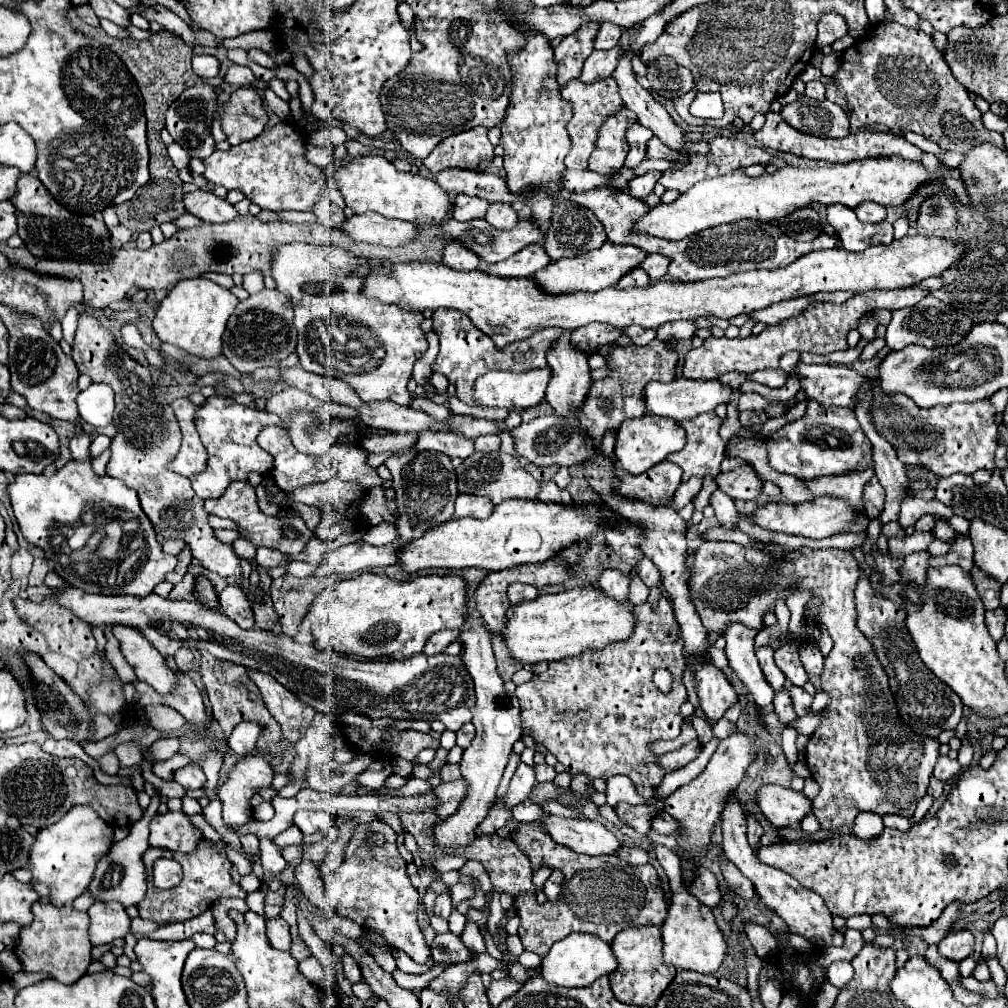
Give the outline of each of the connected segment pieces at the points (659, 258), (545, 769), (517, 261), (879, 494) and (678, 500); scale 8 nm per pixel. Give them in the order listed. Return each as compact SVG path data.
M650 254L640 264L640 268L644 268L648 272L648 276L652 278L652 282L656 282L656 280L660 280L660 278L664 278L668 274L668 264L670 264L670 260L666 256L662 256L662 254Z
M538 764L538 766L534 766L534 772L536 772L536 780L538 780L538 782L552 782L552 780L556 778L554 768L548 766L548 764Z
M530 244L526 248L522 248L518 254L510 256L504 262L498 264L490 264L488 266L488 274L494 276L534 276L536 270L542 270L542 266L546 266L550 262L550 256L546 254L544 246L540 244Z
M872 476L872 478L864 484L863 501L866 516L868 516L869 519L879 517L885 502L885 492L875 476Z
M692 477L687 482L682 482L676 490L671 506L679 511L686 506L699 493L702 488L702 479Z

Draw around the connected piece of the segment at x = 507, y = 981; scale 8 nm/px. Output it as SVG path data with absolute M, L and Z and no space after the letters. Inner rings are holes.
M504 978L504 980L492 980L486 994L488 994L488 1000L492 1006L498 1006L502 1000L506 1000L508 996L512 996L514 992L520 990L520 982L512 980L512 978Z

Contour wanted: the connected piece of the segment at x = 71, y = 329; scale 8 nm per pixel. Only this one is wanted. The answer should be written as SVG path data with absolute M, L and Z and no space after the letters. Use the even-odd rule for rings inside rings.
M70 308L64 318L62 318L62 330L64 330L64 340L68 344L72 344L74 332L76 332L76 324L78 324L78 308Z

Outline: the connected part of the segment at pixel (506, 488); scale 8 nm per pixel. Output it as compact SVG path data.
M474 452L462 464L456 468L458 478L458 490L462 494L474 494L474 496L488 496L494 504L500 504L502 500L510 498L536 498L540 492L540 482L534 480L520 464L518 458L508 456L504 452Z

